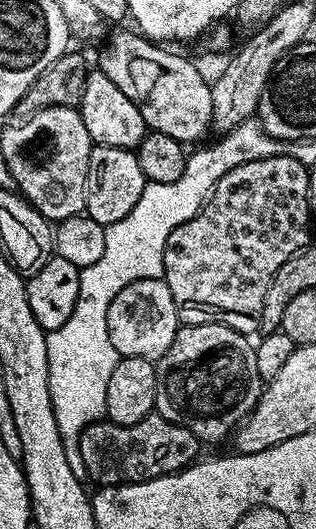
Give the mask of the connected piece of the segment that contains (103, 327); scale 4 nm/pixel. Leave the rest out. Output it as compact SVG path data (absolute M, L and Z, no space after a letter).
M251 128L242 130L244 138L227 135L220 140L223 141L220 145L192 152L185 163L185 175L181 175L177 183L147 182L141 191L141 199L137 199L137 207L133 207L125 219L117 219L117 223L106 226L105 251L101 259L92 266L80 268L77 307L73 307L73 315L69 315L61 327L47 333L49 395L53 399L53 415L57 415L57 431L61 431L61 439L65 443L69 467L73 467L73 475L81 479L87 477L87 472L82 462L79 440L85 427L104 420L109 375L113 375L113 367L117 367L120 358L109 339L109 303L113 303L113 299L117 299L117 295L129 287L129 283L139 281L142 277L160 276L169 235L181 227L181 223L199 213L215 190L216 183L232 165L278 157L284 152L284 142L273 140L258 128Z

